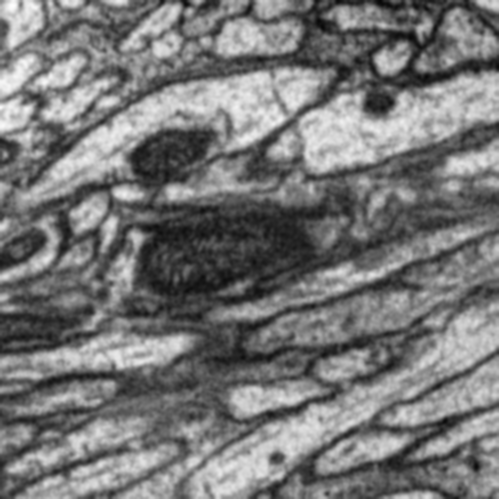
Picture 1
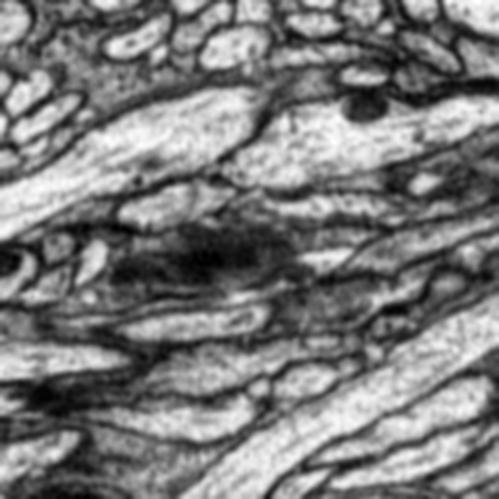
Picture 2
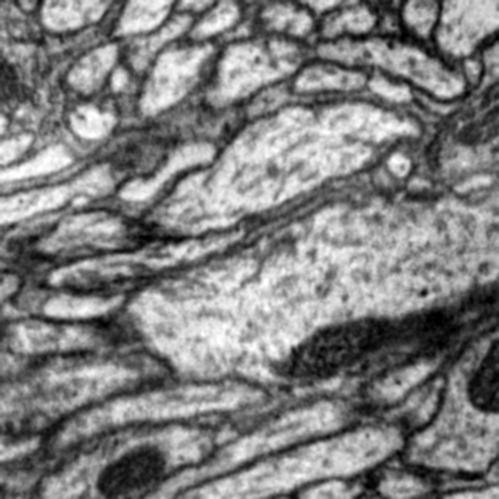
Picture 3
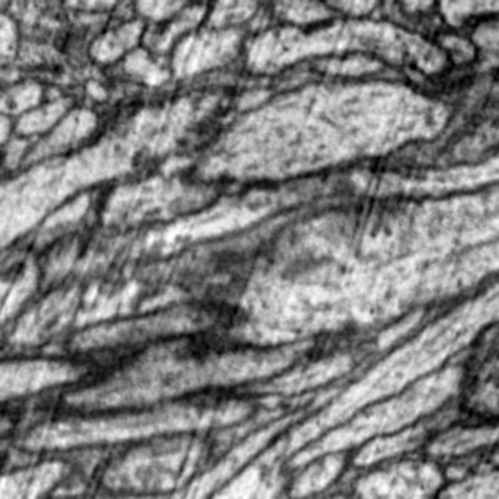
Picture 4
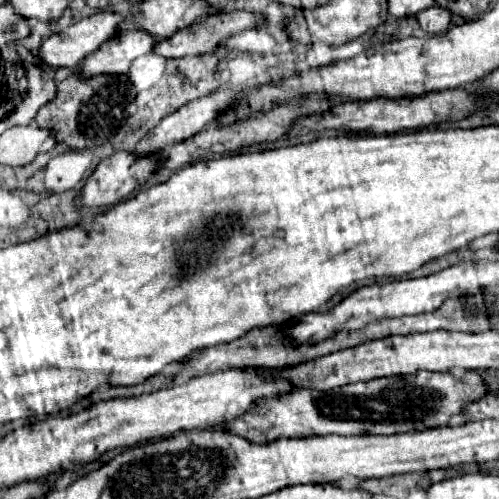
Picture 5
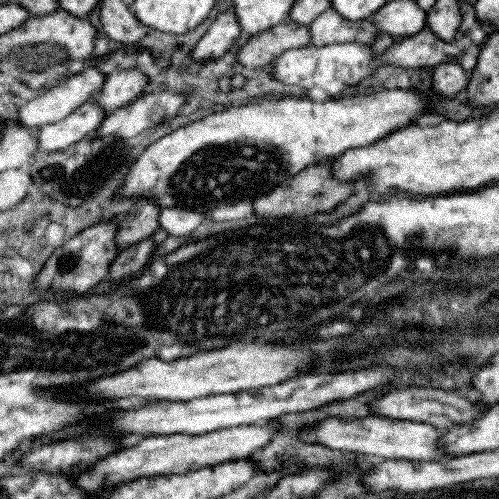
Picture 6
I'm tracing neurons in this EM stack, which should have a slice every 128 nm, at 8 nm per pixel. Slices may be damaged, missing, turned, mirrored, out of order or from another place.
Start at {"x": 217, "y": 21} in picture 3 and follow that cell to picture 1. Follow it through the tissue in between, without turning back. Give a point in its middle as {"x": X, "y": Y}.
{"x": 269, "y": 2}

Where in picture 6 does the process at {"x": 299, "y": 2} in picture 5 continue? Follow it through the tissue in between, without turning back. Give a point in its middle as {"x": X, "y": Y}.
{"x": 265, "y": 49}

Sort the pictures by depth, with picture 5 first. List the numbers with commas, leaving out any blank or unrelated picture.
5, 6, 1, 2, 4, 3

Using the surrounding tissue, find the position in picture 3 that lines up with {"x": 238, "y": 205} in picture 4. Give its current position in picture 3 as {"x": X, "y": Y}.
{"x": 230, "y": 228}

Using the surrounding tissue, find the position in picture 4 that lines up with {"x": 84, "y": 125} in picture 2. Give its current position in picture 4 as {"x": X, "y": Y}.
{"x": 100, "y": 111}

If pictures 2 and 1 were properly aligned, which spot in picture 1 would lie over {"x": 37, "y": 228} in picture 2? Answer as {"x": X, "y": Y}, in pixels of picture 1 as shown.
{"x": 46, "y": 218}

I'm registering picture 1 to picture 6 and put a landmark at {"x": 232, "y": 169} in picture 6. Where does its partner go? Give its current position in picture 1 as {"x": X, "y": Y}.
{"x": 194, "y": 135}

